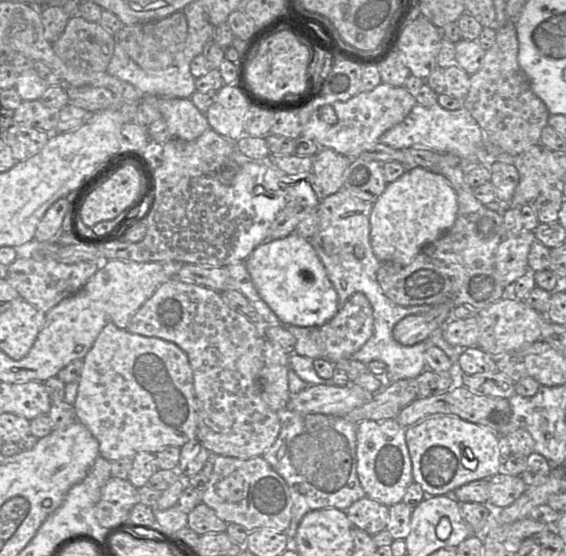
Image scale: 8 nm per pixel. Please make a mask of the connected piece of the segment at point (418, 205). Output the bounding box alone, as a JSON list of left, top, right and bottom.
[370,167,457,265]

